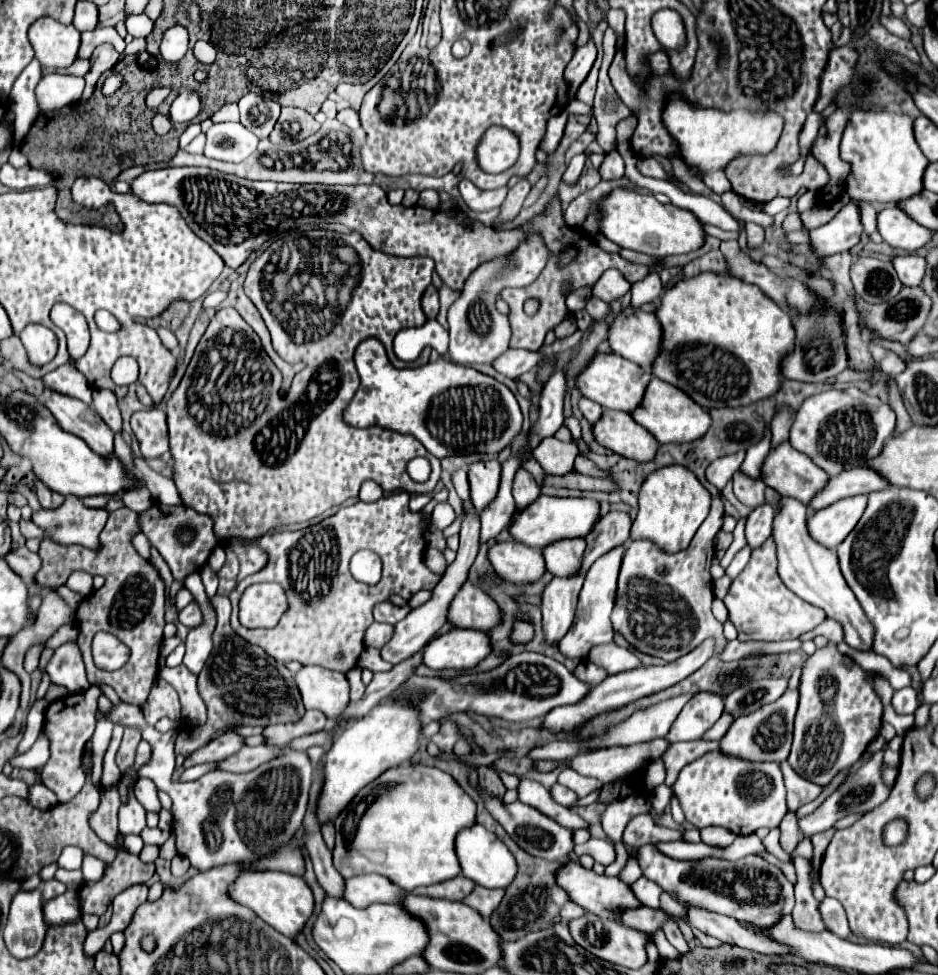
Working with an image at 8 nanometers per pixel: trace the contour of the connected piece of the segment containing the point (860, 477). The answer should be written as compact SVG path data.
M861 466L861 468L845 470L839 476L833 476L829 480L829 484L813 498L813 502L809 504L809 510L819 510L841 498L869 494L873 490L885 490L889 486L891 486L889 480L881 478L881 474L877 474L873 468Z

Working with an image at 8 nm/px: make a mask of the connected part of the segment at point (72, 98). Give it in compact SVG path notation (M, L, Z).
M69 74L43 76L35 88L39 112L53 112L73 102L79 102L83 88L85 88L85 80L81 76L69 76Z

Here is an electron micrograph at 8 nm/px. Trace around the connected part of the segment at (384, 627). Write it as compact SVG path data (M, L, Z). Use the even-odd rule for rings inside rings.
M373 622L373 624L367 628L365 642L367 642L367 646L381 648L381 646L385 646L385 642L389 642L391 636L393 636L393 626L391 626L391 624Z

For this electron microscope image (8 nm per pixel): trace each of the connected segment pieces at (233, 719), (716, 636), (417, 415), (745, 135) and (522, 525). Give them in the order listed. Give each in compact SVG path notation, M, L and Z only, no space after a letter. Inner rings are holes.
M217 594L211 598L211 602L217 612L217 628L213 632L213 652L205 662L197 680L197 688L207 706L209 718L205 724L189 728L177 736L175 754L181 754L185 758L187 754L193 754L197 748L209 744L213 734L223 728L247 724L269 726L277 722L295 722L305 714L301 694L297 690L297 684L293 682L293 674L289 672L289 668L271 658L269 654L265 654L261 646L253 646L235 634L235 630L229 626L231 602L227 596Z
M715 496L711 512L697 530L689 548L677 554L665 554L649 540L633 540L625 548L611 620L613 628L621 632L631 646L667 662L673 662L673 654L689 654L707 638L715 640L715 654L725 650L727 638L723 636L723 624L711 612L713 580L709 572L711 556L715 552L713 540L721 530L721 524L723 502L721 496ZM661 566L665 566L663 572Z
M367 338L357 346L354 360L361 386L345 410L345 420L357 428L379 424L413 434L437 458L465 454L499 454L521 432L523 416L513 392L471 366L437 360L419 368L395 368L381 342Z
M671 96L669 104L663 112L663 122L673 138L677 138L681 146L681 156L687 166L695 166L699 170L699 178L711 188L715 194L723 194L731 190L731 182L723 174L728 163L739 154L768 154L773 150L783 130L783 118L777 112L753 114L747 110L707 110L689 104L681 96Z
M539 496L533 506L513 516L509 532L521 544L527 544L531 548L545 548L549 546L549 542L559 542L561 538L587 538L587 534L593 532L593 524L597 524L597 518L601 518L601 506L597 500Z

